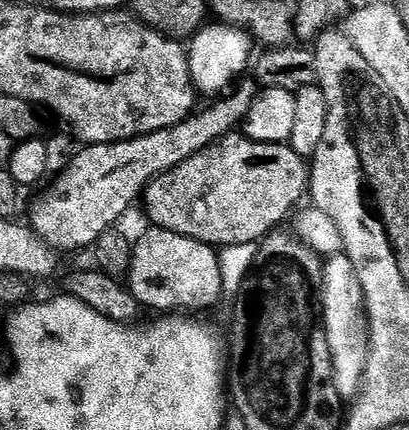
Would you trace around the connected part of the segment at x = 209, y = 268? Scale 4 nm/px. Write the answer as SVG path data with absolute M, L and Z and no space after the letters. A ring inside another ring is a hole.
M147 227L131 251L130 291L144 310L160 309L163 315L174 314L174 309L192 309L195 313L211 309L223 293L223 269L215 253L212 246L197 239Z

